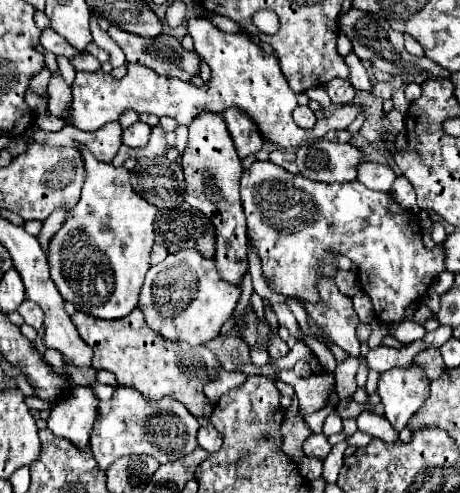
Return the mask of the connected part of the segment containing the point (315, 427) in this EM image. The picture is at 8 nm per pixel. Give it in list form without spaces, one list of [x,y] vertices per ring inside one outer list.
[[[326,406],[325,408],[305,417],[305,421],[313,433],[322,433],[323,424],[326,417],[334,412],[335,408],[335,406]]]

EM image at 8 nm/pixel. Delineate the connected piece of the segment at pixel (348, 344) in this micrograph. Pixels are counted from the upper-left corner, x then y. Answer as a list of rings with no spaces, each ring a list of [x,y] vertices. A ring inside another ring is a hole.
[[[321,278],[317,282],[317,292],[321,300],[317,304],[303,302],[309,318],[321,328],[321,332],[343,348],[351,356],[359,356],[359,340],[355,336],[355,326],[359,324],[357,312],[349,296],[339,292],[331,278]]]

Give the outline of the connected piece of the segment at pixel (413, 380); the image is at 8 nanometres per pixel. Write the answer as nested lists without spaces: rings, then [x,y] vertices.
[[[412,363],[405,369],[392,368],[381,374],[377,394],[385,406],[385,418],[401,430],[421,408],[430,392],[430,380],[421,366]]]

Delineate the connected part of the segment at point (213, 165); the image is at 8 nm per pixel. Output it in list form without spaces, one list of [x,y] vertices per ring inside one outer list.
[[[201,112],[195,116],[195,120],[189,124],[189,140],[187,148],[183,152],[183,172],[185,172],[185,182],[187,182],[187,202],[193,208],[199,208],[203,214],[211,216],[215,230],[217,230],[217,252],[215,252],[215,264],[221,276],[233,284],[241,282],[241,276],[247,272],[247,224],[245,224],[245,214],[241,208],[239,200],[239,178],[243,174],[241,160],[233,148],[233,140],[229,136],[229,130],[225,128],[225,120],[221,114],[213,112]]]

